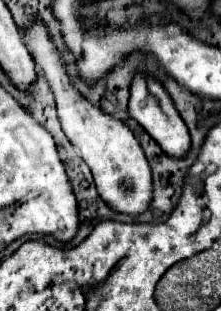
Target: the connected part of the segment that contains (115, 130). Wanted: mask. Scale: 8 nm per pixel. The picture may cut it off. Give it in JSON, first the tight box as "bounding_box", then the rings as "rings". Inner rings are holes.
{"bounding_box":[23,22,153,216],"rings":[[[41,22],[31,24],[27,28],[27,32],[23,34],[23,38],[33,54],[37,68],[45,74],[45,78],[49,80],[49,84],[53,88],[61,128],[63,128],[65,136],[69,138],[69,142],[75,148],[79,148],[81,158],[91,168],[97,192],[101,194],[103,202],[111,210],[121,212],[121,214],[131,214],[131,216],[143,214],[153,200],[153,176],[151,176],[147,158],[145,158],[139,142],[135,140],[133,132],[127,128],[127,124],[115,120],[113,116],[105,114],[97,106],[89,104],[89,100],[85,100],[73,88],[73,84],[65,72],[65,66],[61,64],[59,52],[55,48],[55,44],[49,40],[47,28]],[[127,182],[131,182],[131,188],[127,186]]]}

